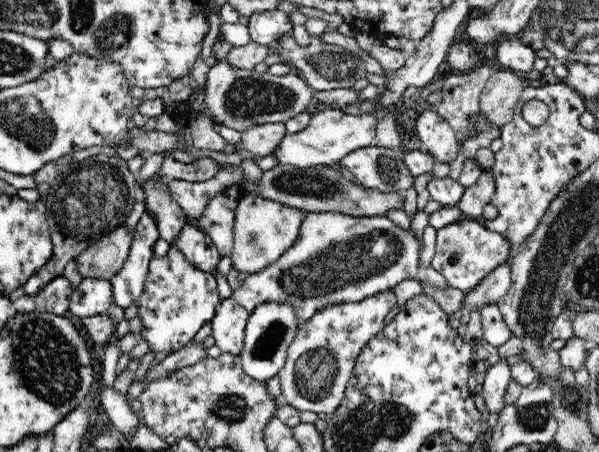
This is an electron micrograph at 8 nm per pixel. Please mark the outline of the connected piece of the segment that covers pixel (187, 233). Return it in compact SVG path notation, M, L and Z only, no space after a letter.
M189 222L181 228L175 239L174 248L181 251L193 266L205 272L213 271L222 257L212 238Z

